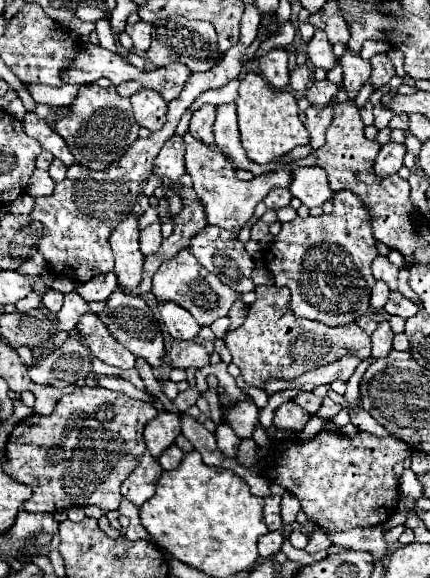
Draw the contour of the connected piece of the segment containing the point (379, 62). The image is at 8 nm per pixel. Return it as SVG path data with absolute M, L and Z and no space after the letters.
M375 54L369 62L371 62L371 66L373 66L369 84L373 86L373 90L381 90L381 88L387 86L387 82L395 76L393 62L391 62L385 54Z

